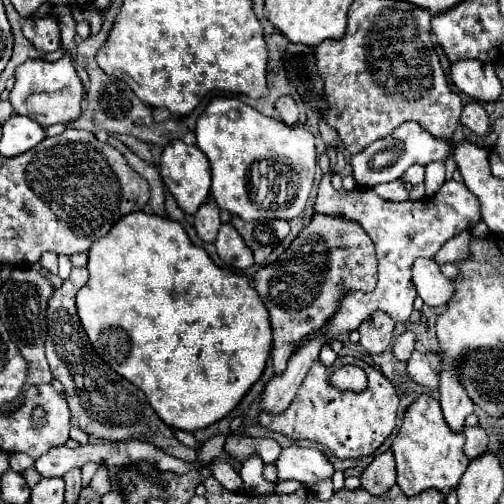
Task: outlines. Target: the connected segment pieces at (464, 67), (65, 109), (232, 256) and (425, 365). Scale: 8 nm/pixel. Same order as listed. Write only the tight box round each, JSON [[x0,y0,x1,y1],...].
[[452,61,502,103],[10,55,86,127],[216,223,254,269],[406,351,440,391]]

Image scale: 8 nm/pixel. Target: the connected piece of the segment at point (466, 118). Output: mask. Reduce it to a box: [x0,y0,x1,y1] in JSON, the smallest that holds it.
[460,101,490,135]

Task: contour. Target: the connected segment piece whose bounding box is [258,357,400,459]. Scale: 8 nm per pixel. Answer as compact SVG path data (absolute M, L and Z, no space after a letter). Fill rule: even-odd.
M338 357L332 367L324 367L320 365L320 361L316 361L312 369L308 371L304 383L300 385L292 405L282 415L262 413L258 421L264 429L282 433L290 439L308 439L308 441L322 443L340 459L348 459L348 457L360 459L360 457L372 455L392 433L396 425L398 403L400 403L398 391L394 389L394 385L388 381L388 377L382 371L354 357ZM344 365L356 365L364 369L368 377L366 391L360 391L360 393L342 391L330 383L332 373Z

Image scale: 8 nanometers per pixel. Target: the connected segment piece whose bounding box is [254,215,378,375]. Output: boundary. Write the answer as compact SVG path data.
M314 215L310 225L290 243L290 247L280 255L278 261L260 269L254 275L254 287L260 293L266 309L270 313L272 329L274 329L274 351L272 351L272 367L276 375L286 369L290 353L310 335L314 333L328 317L334 315L334 309L340 303L340 297L348 289L356 291L372 291L376 287L376 251L370 237L360 229L360 225L352 225L342 217L320 217Z

